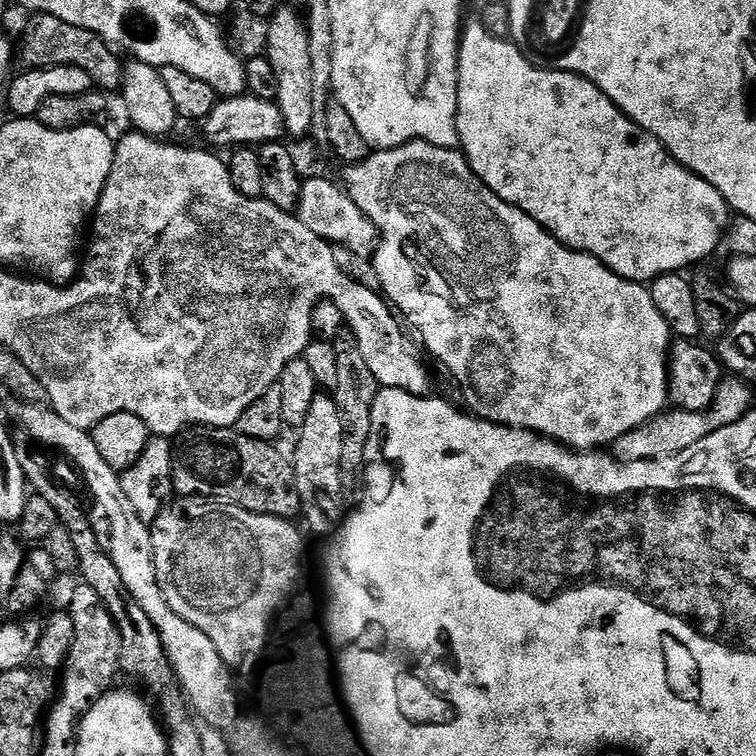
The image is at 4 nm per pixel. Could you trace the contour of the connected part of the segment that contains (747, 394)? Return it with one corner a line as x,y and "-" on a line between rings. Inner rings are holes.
739,378
727,379
721,379
717,383
714,402
705,412
665,410
648,423
630,430
630,434
622,434
622,438
618,438
614,445
615,459
621,462
638,462
670,458
674,454
682,454
682,450
690,450
690,446
702,442
702,438
738,422
753,407
753,389

